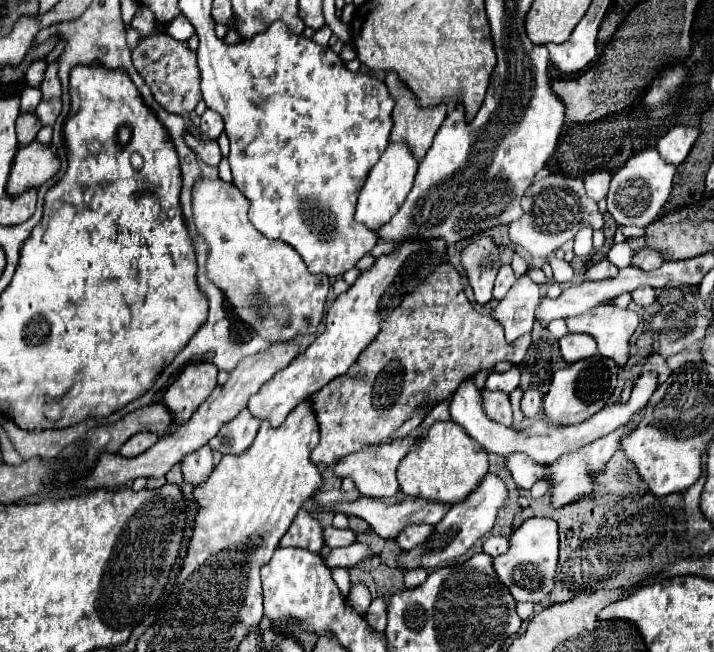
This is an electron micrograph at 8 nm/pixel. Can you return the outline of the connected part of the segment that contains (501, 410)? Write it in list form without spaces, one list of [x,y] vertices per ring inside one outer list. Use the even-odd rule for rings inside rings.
[[[484,391],[484,409],[490,419],[494,419],[500,425],[512,425],[512,409],[510,409],[510,397],[502,391]]]

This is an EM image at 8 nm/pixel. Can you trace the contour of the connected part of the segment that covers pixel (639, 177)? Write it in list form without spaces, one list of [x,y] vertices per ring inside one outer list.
[[[644,149],[638,155],[634,155],[620,171],[614,173],[610,191],[608,191],[608,213],[614,217],[618,225],[636,225],[646,227],[650,225],[660,209],[664,207],[670,191],[672,191],[672,179],[674,179],[676,167],[666,163],[656,149]]]

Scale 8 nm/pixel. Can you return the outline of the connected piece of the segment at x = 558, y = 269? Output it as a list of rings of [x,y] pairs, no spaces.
[[[552,257],[552,259],[548,259],[548,261],[550,261],[552,271],[554,271],[554,281],[558,281],[558,283],[566,283],[566,281],[570,281],[570,279],[572,279],[574,271],[570,269],[570,265],[566,265],[566,261],[564,261],[564,259]]]

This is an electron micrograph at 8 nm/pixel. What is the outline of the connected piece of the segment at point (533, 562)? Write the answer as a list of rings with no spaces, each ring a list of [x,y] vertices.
[[[532,517],[516,533],[510,535],[510,551],[494,559],[494,569],[498,579],[510,589],[514,599],[542,603],[554,589],[558,551],[560,551],[558,523],[546,517]]]

